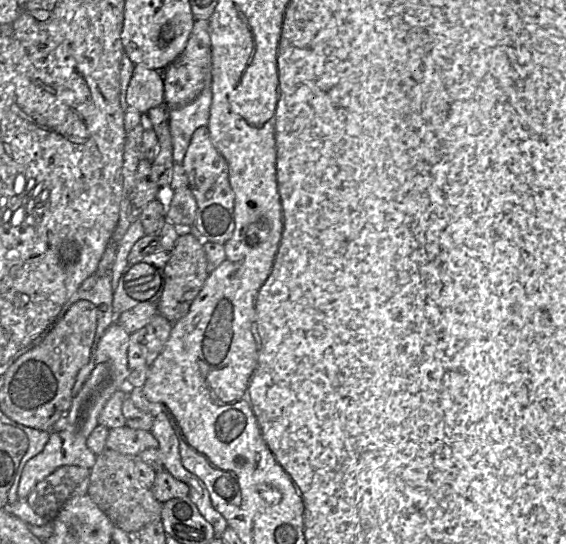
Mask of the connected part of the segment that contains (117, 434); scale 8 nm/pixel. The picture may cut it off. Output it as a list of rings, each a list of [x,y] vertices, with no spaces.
[[[125,425],[109,429],[106,448],[136,458],[148,448],[158,448],[158,441],[151,431],[132,429]]]

